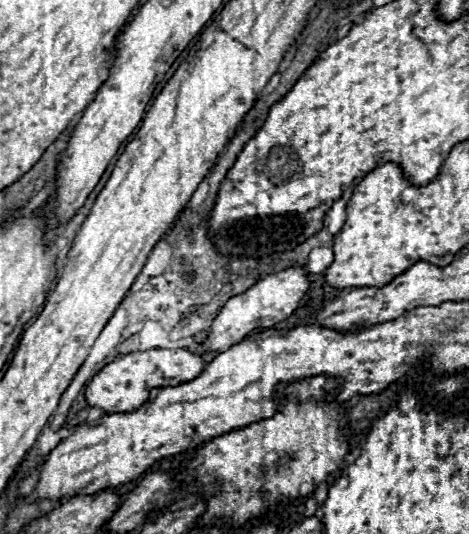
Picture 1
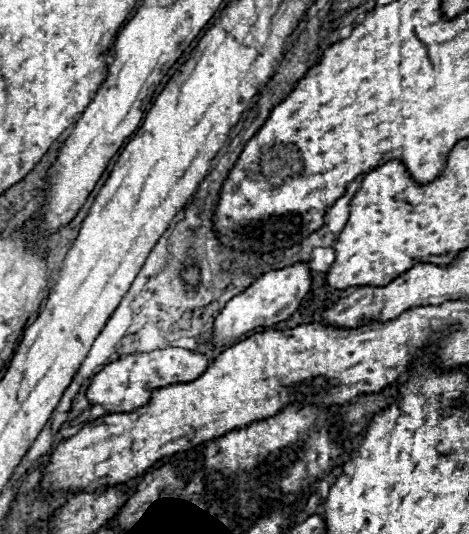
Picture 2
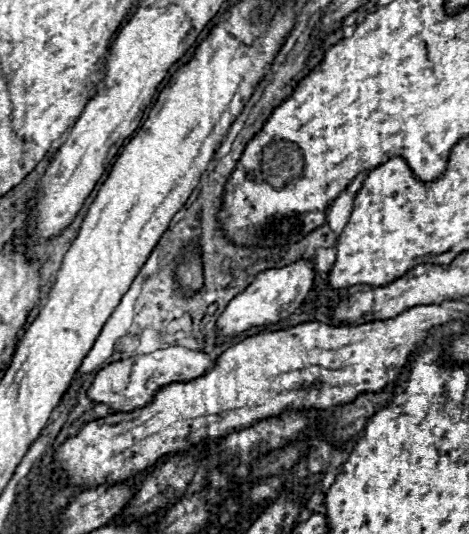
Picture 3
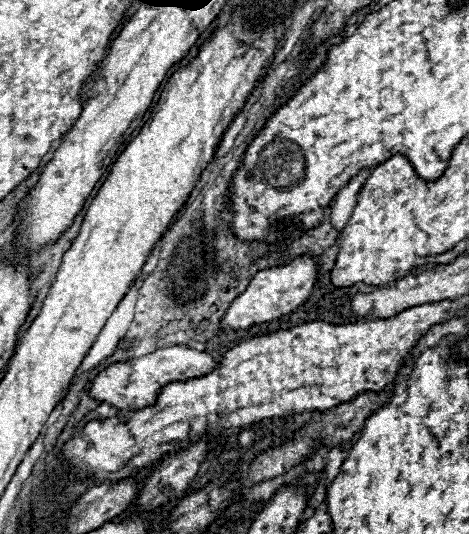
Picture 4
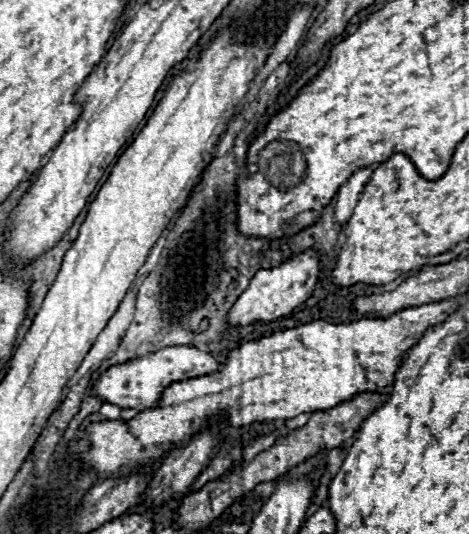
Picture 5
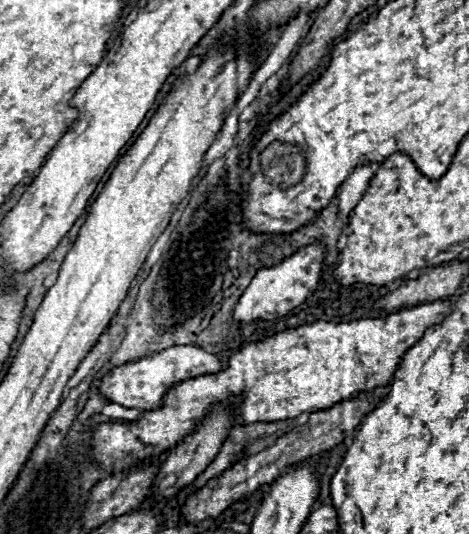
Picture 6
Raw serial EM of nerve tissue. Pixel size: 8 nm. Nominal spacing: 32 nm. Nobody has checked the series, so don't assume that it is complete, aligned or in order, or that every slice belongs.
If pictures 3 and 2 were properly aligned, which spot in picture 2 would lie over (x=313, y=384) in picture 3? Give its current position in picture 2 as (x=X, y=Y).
(x=313, y=384)

